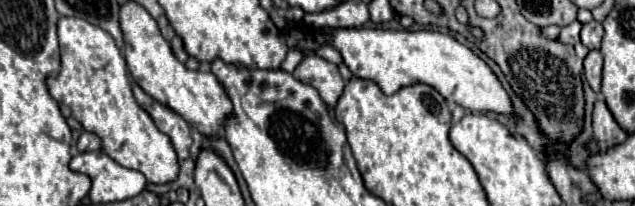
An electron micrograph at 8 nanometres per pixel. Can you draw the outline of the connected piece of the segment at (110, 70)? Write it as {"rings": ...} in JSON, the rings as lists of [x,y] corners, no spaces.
{"rings":[[[60,18],[58,22],[58,40],[60,40],[60,52],[62,52],[62,68],[58,72],[56,78],[48,80],[48,90],[52,94],[52,98],[60,104],[68,104],[72,110],[72,116],[82,124],[84,130],[94,132],[100,142],[102,142],[102,150],[116,160],[118,164],[138,170],[146,176],[146,180],[150,184],[168,184],[174,182],[178,178],[180,172],[180,164],[178,164],[178,156],[172,150],[172,142],[166,134],[162,134],[156,124],[152,122],[152,118],[136,104],[132,90],[130,90],[130,82],[128,82],[128,70],[126,70],[126,60],[122,56],[122,52],[116,48],[114,38],[104,32],[102,28],[90,24],[88,20],[82,18]]]}

